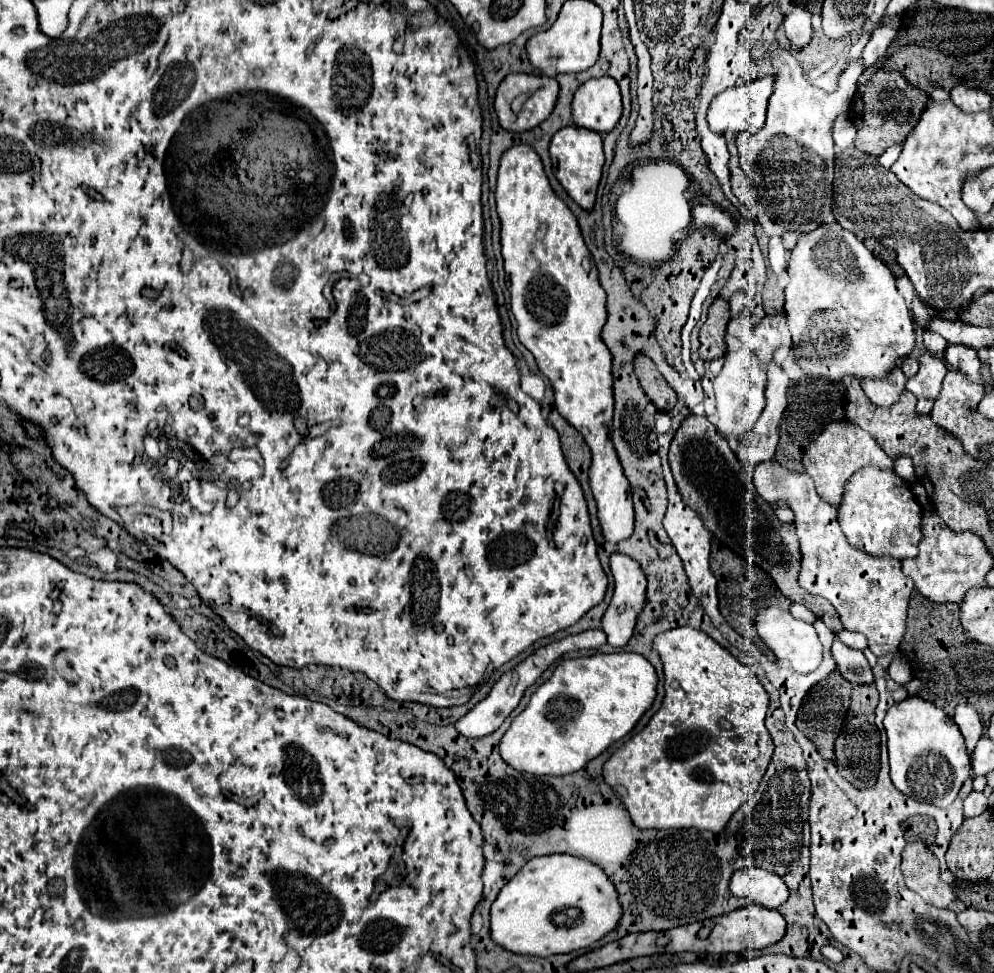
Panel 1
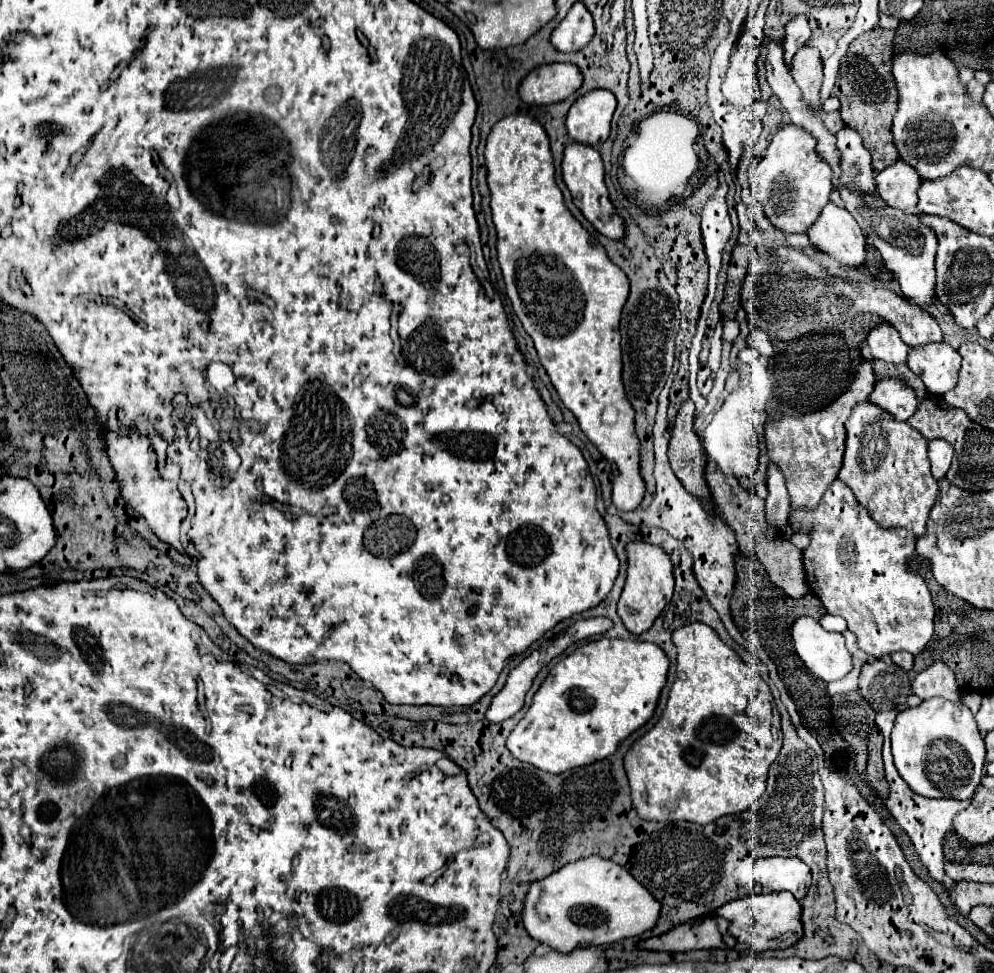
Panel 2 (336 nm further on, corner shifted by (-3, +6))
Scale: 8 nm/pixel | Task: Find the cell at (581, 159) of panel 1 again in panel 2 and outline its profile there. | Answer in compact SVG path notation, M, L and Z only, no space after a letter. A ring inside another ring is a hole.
M570 143L566 145L564 151L564 159L562 159L562 175L564 175L564 183L570 189L576 207L582 211L582 215L594 225L596 231L600 231L602 235L610 237L610 239L618 239L624 235L624 225L622 219L618 217L618 213L614 211L614 205L608 199L608 189L604 183L604 165L600 159L598 149L594 149L592 145L584 145L584 143Z

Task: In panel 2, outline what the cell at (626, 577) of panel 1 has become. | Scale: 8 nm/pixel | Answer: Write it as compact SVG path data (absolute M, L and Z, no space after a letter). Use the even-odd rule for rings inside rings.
M642 541L628 543L626 555L628 555L628 577L618 601L618 615L630 633L640 635L652 627L654 619L662 613L666 603L672 599L672 591L674 591L672 563L660 547Z

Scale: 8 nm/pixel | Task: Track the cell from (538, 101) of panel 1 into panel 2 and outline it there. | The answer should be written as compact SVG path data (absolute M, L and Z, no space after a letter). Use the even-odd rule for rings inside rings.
M550 63L532 69L520 83L520 99L528 105L564 101L582 85L582 73L570 63Z

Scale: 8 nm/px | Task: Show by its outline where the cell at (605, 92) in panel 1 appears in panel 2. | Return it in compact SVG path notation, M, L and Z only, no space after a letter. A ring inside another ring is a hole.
M592 89L570 107L566 129L572 141L600 145L610 135L610 121L616 111L616 97L606 89Z

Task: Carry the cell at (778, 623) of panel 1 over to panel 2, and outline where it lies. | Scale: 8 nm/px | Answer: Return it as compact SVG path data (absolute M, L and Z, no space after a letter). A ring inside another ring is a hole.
M798 617L792 625L794 653L822 681L842 679L852 669L852 657L840 633L830 633L812 617Z

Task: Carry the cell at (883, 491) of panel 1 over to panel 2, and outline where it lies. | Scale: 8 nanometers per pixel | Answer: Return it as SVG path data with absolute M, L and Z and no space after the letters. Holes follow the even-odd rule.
M862 403L846 421L846 453L838 479L844 481L856 495L870 517L884 529L904 527L916 537L926 533L928 513L936 501L938 485L930 473L930 461L926 455L928 439L924 439L910 425L892 419L884 409Z

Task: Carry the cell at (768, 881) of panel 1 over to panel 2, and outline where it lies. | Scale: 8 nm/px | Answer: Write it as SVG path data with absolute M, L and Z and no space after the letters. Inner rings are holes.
M768 857L754 863L756 881L772 891L790 891L798 901L804 899L810 887L810 869L800 859Z

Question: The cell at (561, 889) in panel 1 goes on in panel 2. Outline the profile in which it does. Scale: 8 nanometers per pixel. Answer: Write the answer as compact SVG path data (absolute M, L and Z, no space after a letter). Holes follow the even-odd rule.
M590 855L540 881L532 881L522 909L522 923L538 943L570 953L576 947L604 945L640 935L656 925L658 913L660 903L626 869L604 857Z

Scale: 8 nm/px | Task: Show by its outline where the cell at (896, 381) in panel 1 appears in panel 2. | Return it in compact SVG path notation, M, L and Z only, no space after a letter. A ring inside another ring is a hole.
M880 323L876 325L868 339L866 339L868 347L870 347L870 355L872 359L880 359L886 363L906 363L908 357L908 345L904 345L904 341L900 339L898 331L890 325L890 323Z

